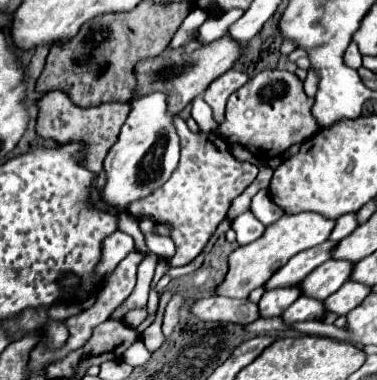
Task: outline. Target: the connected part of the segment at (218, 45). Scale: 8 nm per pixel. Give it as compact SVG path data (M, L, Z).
M229 36L215 40L207 46L191 42L185 48L181 48L181 54L179 54L179 50L167 48L165 54L159 54L155 58L145 58L135 66L137 86L135 86L133 100L145 96L149 92L163 92L163 94L167 94L169 114L179 114L187 104L191 104L193 98L201 96L215 78L219 78L233 66L239 52L241 52L241 44L233 44L233 40L229 40Z

